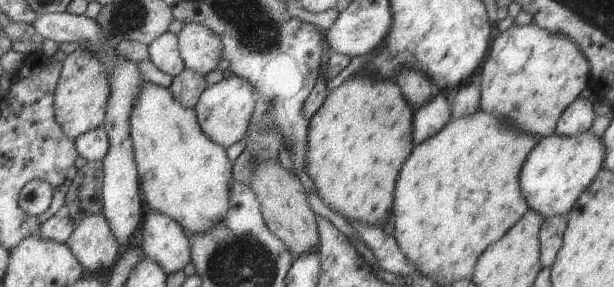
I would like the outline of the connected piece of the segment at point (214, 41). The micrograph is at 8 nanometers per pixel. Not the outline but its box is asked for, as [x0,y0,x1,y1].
[177,23,225,76]

